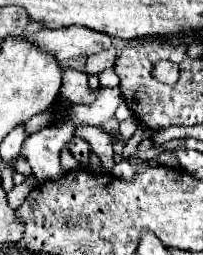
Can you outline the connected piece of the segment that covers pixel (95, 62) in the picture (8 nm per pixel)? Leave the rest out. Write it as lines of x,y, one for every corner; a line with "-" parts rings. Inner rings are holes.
110,47
106,51
100,51
100,53
92,55
92,57
88,57
88,61
86,61
86,73
88,75
102,73
104,69
112,67
114,61
116,61
116,49
114,47

